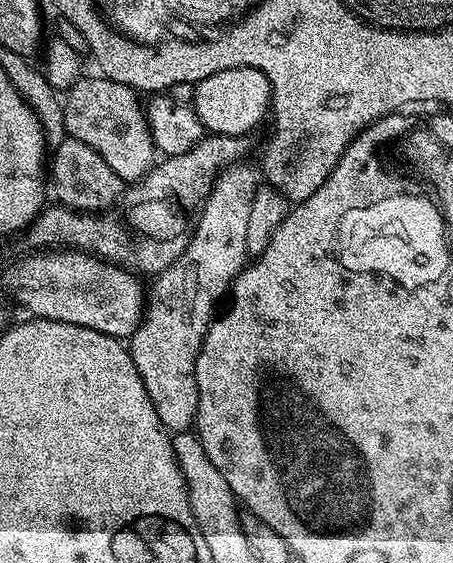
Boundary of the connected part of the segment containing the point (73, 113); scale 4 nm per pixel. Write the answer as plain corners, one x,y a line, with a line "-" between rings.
81,78
67,89
65,130
71,139
98,150
118,178
126,182
142,179
157,163
158,153
148,129
148,114
141,97
130,86
103,78

